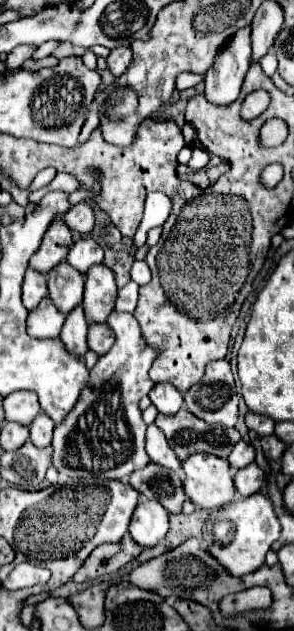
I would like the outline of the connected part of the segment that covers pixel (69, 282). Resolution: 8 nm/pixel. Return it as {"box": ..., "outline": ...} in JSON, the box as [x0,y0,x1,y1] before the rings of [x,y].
{"box":[49,262,83,312],"outline":[[[59,262],[49,272],[49,296],[61,312],[71,312],[83,302],[83,274],[77,274],[67,262]]]}

